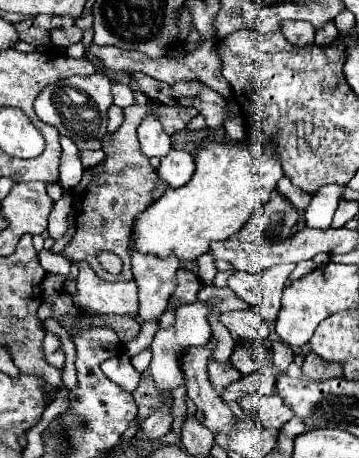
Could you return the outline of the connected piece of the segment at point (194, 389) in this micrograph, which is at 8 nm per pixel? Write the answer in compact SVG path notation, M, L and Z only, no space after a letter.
M211 339L205 347L187 349L183 355L183 375L187 383L187 395L203 411L203 425L211 433L225 433L231 437L235 429L235 415L223 403L221 395L211 387L207 377L207 361L215 349L215 341Z

